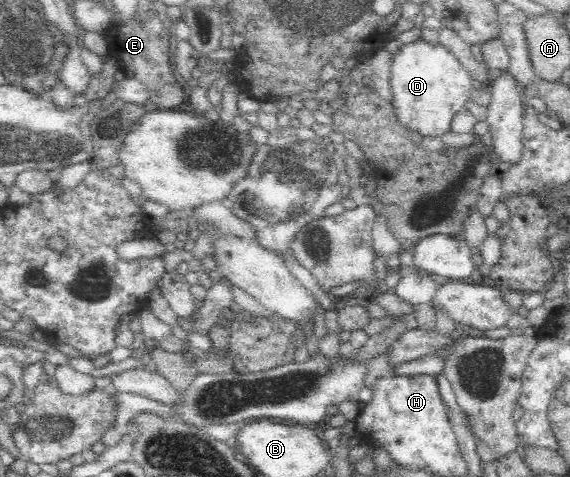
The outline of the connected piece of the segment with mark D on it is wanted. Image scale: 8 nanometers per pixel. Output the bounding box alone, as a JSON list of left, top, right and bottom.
[389,40,473,136]

